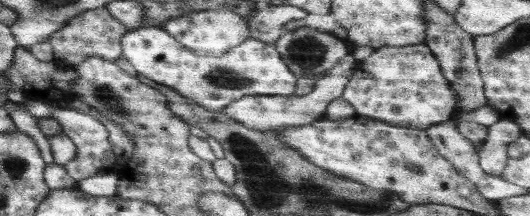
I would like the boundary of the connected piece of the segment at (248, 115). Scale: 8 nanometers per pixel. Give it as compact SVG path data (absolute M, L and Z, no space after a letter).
M346 56L335 69L329 70L322 78L319 78L313 90L308 94L302 96L295 94L245 95L239 100L227 104L222 112L247 128L263 132L276 132L291 127L307 126L324 118L329 102L341 96L347 82L356 74L356 64L357 62L353 56Z

